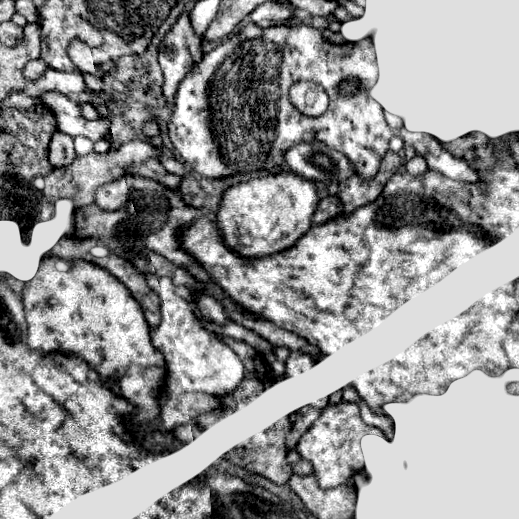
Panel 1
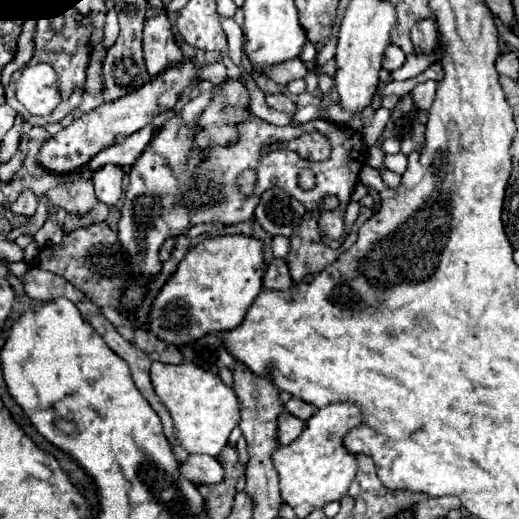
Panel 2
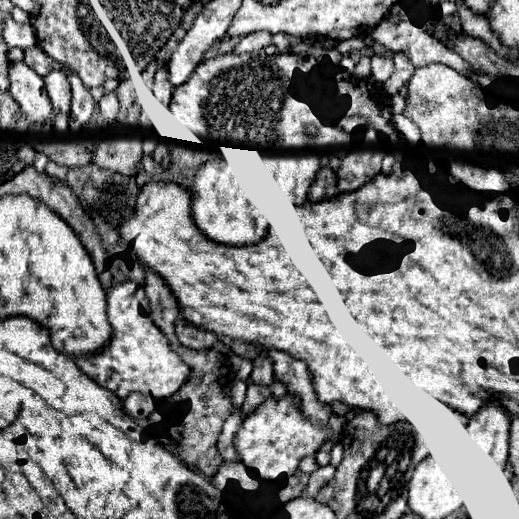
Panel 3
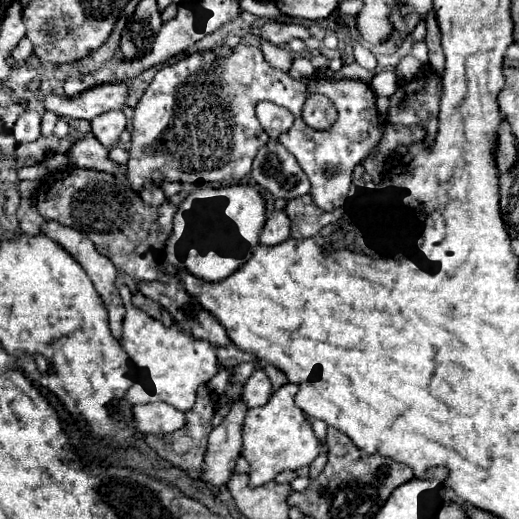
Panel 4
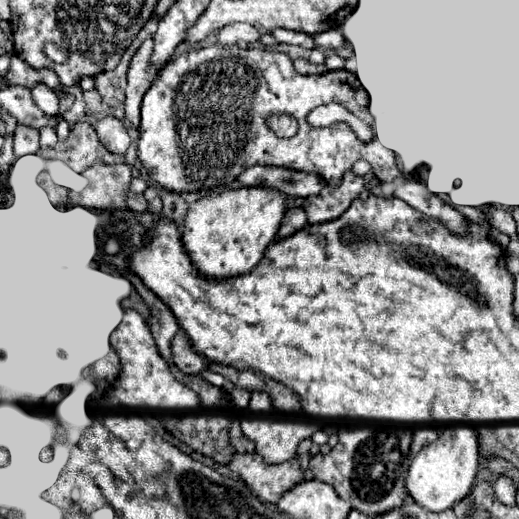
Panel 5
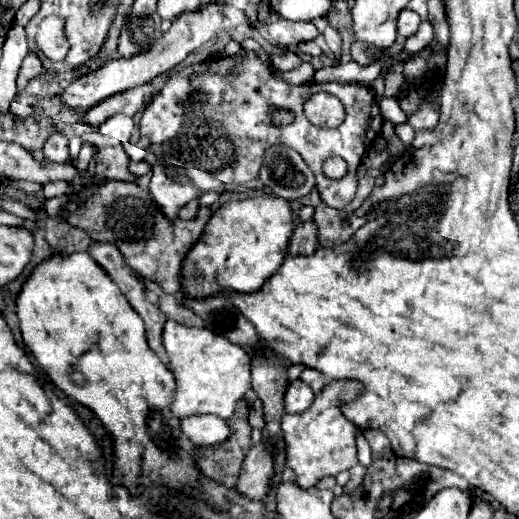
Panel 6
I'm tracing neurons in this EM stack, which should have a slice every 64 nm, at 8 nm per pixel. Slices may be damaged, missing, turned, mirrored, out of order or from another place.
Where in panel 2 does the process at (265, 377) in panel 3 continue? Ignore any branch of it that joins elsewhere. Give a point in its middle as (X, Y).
(289, 427)

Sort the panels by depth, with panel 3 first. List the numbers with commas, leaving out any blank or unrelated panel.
3, 5, 1, 4, 6, 2

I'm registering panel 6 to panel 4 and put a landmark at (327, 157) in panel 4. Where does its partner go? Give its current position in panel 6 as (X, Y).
(335, 154)

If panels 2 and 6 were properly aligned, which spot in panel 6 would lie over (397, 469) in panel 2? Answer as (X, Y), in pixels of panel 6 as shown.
(408, 445)

